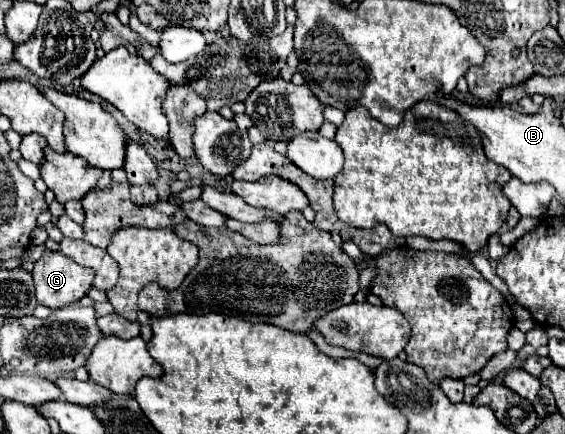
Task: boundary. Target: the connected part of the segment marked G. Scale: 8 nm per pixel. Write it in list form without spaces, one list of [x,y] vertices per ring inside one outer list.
[[[46,250],[32,270],[36,300],[46,308],[62,308],[88,294],[94,272],[78,266],[60,252]]]

